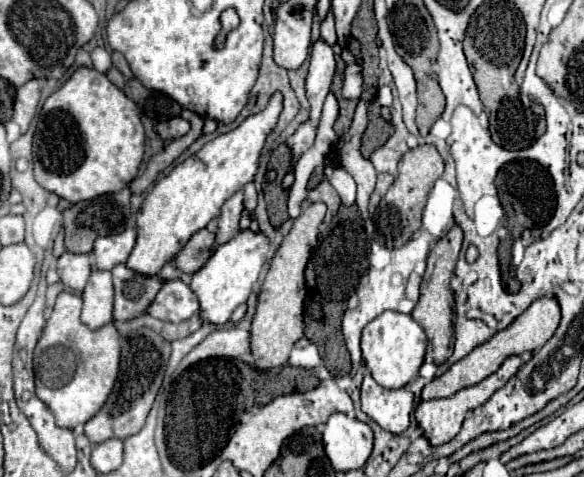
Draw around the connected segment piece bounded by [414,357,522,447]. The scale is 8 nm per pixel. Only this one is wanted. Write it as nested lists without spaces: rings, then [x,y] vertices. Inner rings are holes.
[[[508,357],[508,359],[500,365],[500,369],[498,369],[496,373],[492,373],[490,377],[486,377],[484,381],[480,381],[480,383],[472,385],[472,387],[466,387],[466,389],[462,389],[462,391],[458,391],[456,395],[446,397],[446,399],[430,399],[430,401],[422,401],[422,403],[416,407],[414,415],[416,415],[418,425],[422,427],[424,437],[428,439],[428,443],[436,447],[436,445],[444,445],[444,443],[448,443],[450,439],[454,439],[454,437],[458,435],[460,427],[462,427],[464,415],[466,415],[468,411],[476,409],[478,405],[486,403],[486,401],[488,401],[500,387],[504,387],[504,385],[508,383],[508,379],[516,375],[516,371],[520,369],[520,365],[522,365],[522,359],[520,359],[520,357]]]

